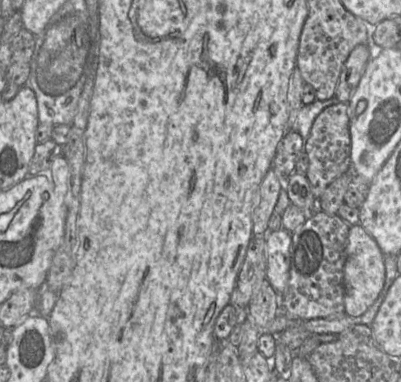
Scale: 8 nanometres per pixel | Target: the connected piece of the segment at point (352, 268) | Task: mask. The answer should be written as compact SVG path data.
M358 223L350 226L344 266L344 313L359 318L375 302L385 282L385 255L374 238Z

